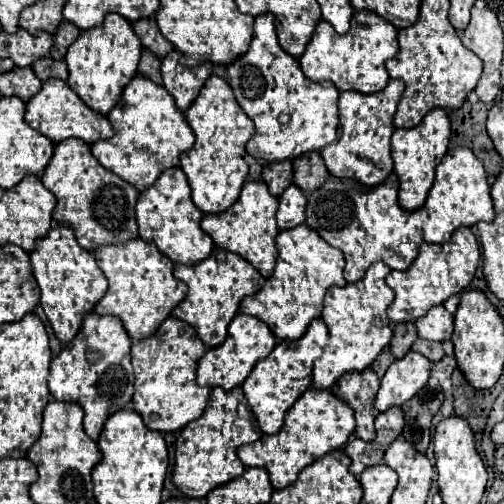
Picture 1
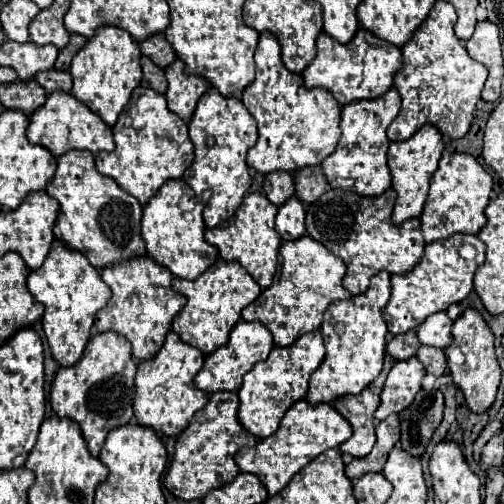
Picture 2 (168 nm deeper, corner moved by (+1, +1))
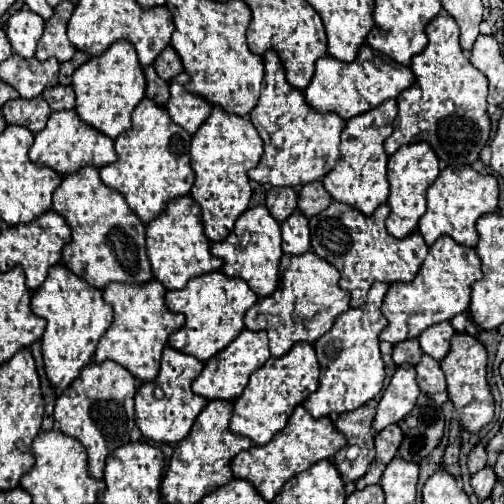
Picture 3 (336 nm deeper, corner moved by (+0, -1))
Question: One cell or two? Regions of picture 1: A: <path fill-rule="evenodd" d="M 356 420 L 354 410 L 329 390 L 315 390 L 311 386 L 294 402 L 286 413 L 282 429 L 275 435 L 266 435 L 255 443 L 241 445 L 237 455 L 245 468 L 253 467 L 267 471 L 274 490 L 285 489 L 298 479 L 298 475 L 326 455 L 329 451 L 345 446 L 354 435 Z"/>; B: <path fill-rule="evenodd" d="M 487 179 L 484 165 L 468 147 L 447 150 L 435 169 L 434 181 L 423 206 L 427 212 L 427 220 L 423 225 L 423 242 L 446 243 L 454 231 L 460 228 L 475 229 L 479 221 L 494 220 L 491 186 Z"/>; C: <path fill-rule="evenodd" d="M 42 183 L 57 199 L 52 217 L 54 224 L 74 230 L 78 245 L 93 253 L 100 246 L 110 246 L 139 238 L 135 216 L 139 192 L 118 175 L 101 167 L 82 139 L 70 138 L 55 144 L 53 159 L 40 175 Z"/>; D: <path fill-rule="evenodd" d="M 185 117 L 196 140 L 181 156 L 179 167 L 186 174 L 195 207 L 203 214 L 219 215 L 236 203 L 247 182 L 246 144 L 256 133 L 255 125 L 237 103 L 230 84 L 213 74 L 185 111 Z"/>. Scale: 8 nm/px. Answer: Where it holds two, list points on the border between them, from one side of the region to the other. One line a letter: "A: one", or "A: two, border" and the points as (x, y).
A: one
B: one
C: one
D: one

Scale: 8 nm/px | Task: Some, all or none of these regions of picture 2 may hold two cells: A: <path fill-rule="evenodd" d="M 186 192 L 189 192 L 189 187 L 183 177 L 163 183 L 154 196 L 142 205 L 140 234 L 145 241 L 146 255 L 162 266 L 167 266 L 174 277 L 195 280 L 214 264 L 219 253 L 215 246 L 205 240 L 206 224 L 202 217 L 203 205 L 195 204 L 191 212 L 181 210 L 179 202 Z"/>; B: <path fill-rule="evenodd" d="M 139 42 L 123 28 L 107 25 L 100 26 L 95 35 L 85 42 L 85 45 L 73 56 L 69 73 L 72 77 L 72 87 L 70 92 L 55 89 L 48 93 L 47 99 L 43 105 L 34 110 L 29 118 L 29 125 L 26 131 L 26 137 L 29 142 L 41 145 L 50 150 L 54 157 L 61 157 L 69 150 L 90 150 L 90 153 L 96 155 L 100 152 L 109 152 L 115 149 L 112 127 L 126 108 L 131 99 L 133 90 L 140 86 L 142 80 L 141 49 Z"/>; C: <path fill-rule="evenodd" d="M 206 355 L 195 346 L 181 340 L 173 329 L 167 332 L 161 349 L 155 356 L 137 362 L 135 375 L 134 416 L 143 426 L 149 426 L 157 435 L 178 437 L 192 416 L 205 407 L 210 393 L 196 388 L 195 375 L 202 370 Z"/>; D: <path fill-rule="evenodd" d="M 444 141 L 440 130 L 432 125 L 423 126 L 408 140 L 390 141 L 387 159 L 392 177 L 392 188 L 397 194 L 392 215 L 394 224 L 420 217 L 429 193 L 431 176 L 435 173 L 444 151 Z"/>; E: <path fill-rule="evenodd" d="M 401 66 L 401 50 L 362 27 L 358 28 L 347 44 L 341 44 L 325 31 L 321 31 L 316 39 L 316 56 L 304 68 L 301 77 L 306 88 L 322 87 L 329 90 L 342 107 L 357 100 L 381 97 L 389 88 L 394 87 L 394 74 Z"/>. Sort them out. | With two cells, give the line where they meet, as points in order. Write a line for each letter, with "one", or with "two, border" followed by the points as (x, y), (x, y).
A: one
B: two, border (69, 93), (84, 103), (111, 127)
C: one
D: one
E: one

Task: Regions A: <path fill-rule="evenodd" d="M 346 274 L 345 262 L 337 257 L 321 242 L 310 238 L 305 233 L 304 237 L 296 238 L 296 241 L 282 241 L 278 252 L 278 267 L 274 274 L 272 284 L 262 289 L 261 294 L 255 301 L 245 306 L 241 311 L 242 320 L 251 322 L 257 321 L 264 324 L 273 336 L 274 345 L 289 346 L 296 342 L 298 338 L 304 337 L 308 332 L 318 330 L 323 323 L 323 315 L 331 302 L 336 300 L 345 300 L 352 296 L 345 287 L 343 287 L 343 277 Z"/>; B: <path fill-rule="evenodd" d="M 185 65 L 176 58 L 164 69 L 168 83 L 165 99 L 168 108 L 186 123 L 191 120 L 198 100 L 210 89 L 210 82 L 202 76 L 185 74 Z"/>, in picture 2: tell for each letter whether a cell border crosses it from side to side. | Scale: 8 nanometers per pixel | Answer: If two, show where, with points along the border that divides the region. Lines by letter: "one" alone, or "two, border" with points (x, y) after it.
A: one
B: one

